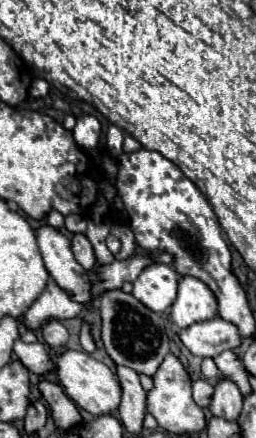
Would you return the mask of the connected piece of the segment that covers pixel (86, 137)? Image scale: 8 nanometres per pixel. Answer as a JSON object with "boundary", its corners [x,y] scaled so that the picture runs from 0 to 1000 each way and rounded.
{"boundary":[[[320,263],[305,276],[297,276],[297,290],[289,290],[289,317],[297,326],[313,331],[313,340],[328,345],[352,345],[383,331],[391,322],[391,276],[367,267],[367,263]]]}

